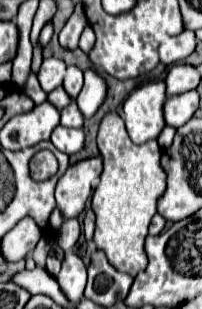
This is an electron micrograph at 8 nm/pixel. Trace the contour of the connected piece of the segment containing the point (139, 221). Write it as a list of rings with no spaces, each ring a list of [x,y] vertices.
[[[108,113],[100,123],[98,149],[104,159],[104,171],[92,195],[92,211],[96,213],[94,241],[118,271],[136,277],[138,271],[146,267],[144,239],[156,213],[156,201],[166,187],[166,175],[160,167],[160,145],[156,141],[134,145],[122,117]]]

